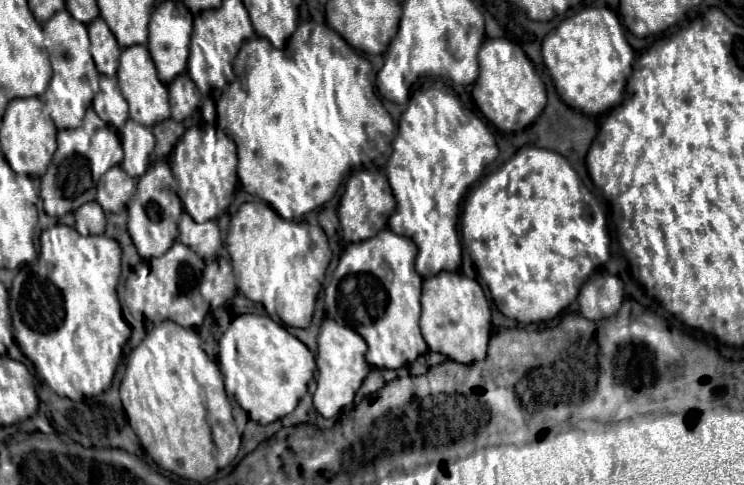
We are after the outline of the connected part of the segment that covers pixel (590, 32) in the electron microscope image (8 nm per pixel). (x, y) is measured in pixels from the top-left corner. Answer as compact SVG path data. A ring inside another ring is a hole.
M587 6L563 20L545 36L541 52L555 88L567 106L579 108L585 114L603 114L621 104L635 52L626 40L620 18L611 8Z

